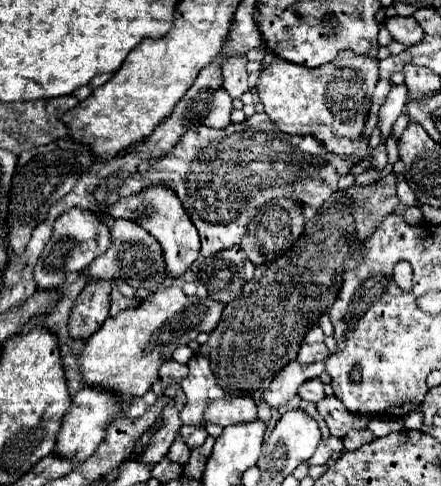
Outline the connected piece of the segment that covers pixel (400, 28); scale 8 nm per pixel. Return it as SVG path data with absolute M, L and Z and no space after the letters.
M388 17L386 29L390 31L390 35L396 41L404 43L406 47L420 43L422 37L424 37L424 31L420 29L420 25L414 17Z

